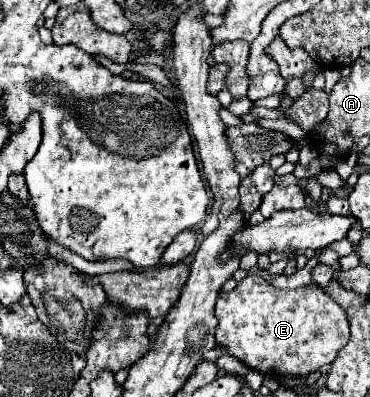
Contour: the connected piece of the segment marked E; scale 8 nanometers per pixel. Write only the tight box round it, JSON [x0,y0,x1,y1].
[214,275,350,379]

